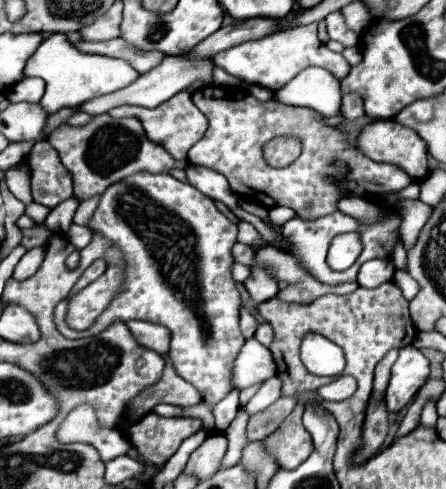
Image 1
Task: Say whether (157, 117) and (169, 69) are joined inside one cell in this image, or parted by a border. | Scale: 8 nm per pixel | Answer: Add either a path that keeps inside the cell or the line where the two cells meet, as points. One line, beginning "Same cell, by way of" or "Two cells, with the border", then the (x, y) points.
Two cells, with the border (110, 113), (114, 108), (125, 105), (143, 106), (151, 109), (157, 108), (160, 104), (173, 98), (178, 92), (188, 91)

